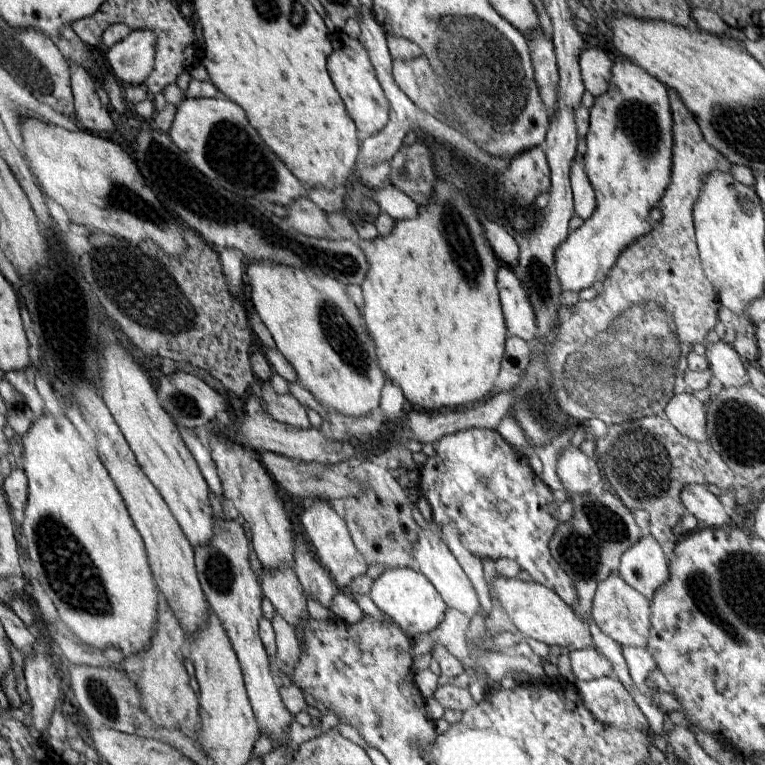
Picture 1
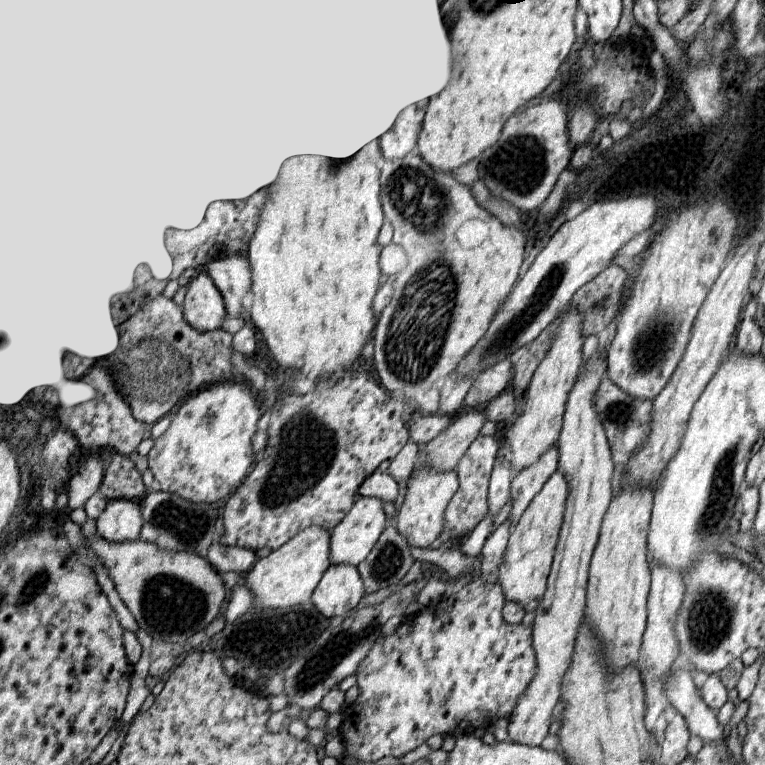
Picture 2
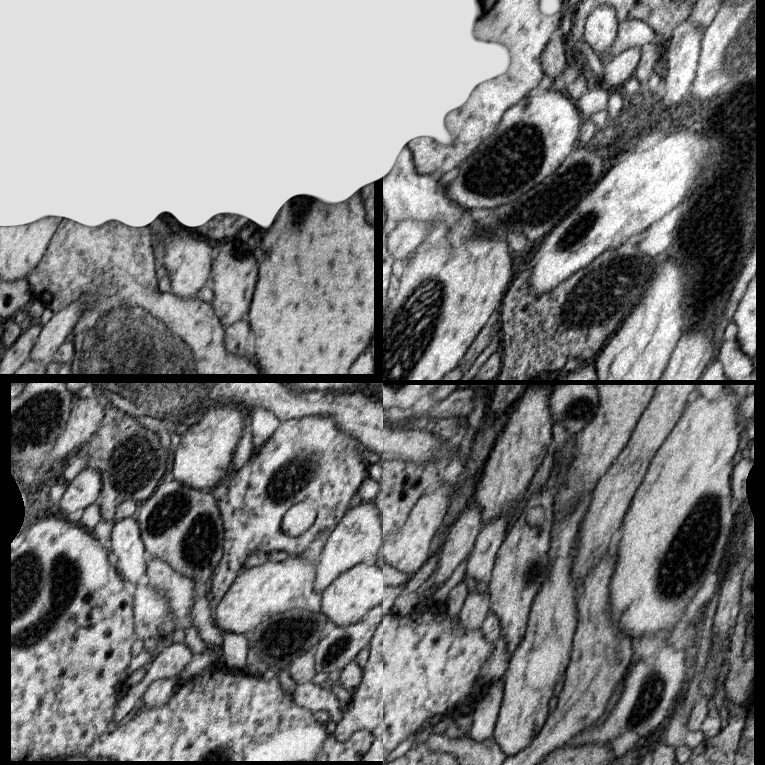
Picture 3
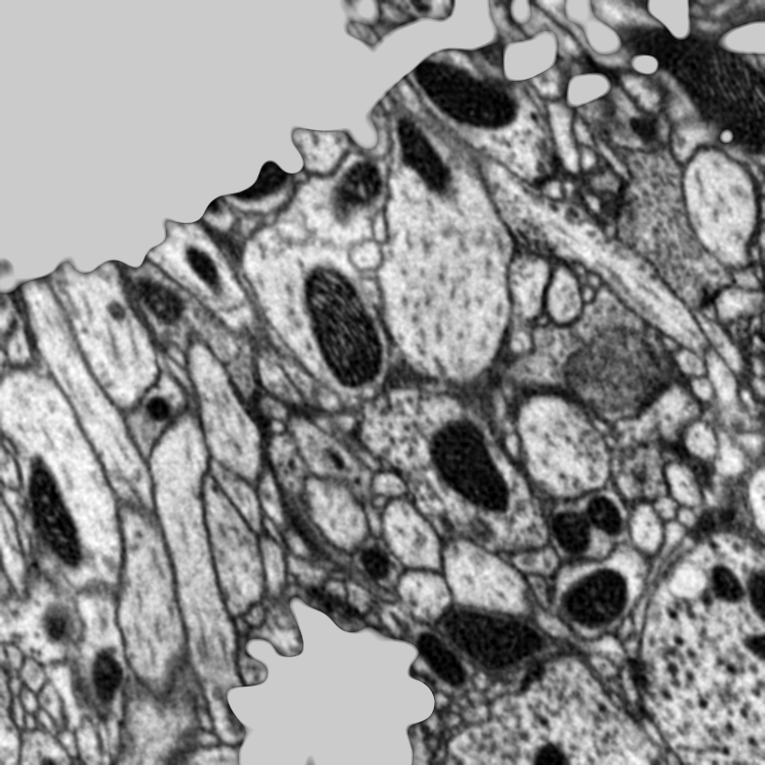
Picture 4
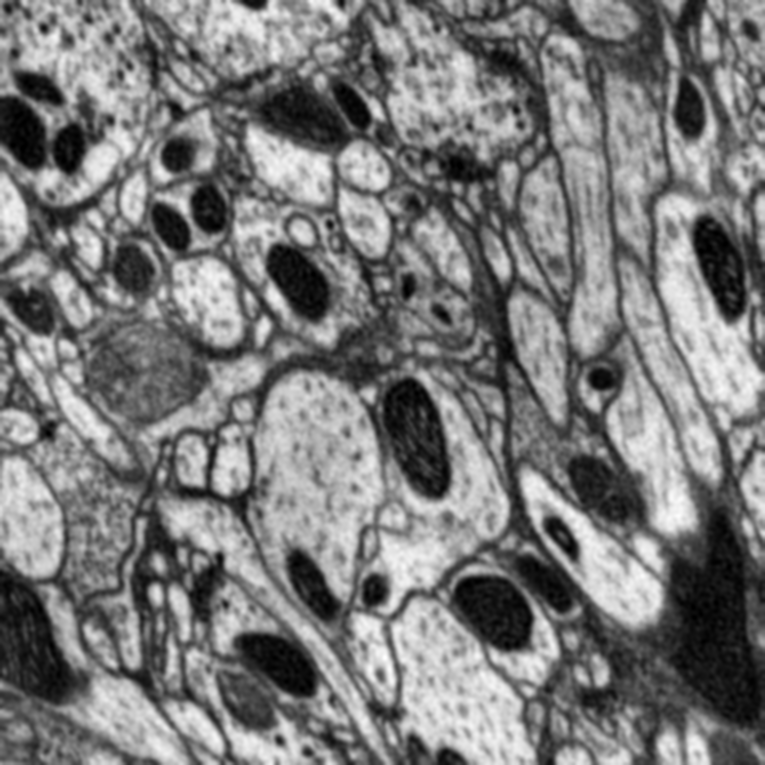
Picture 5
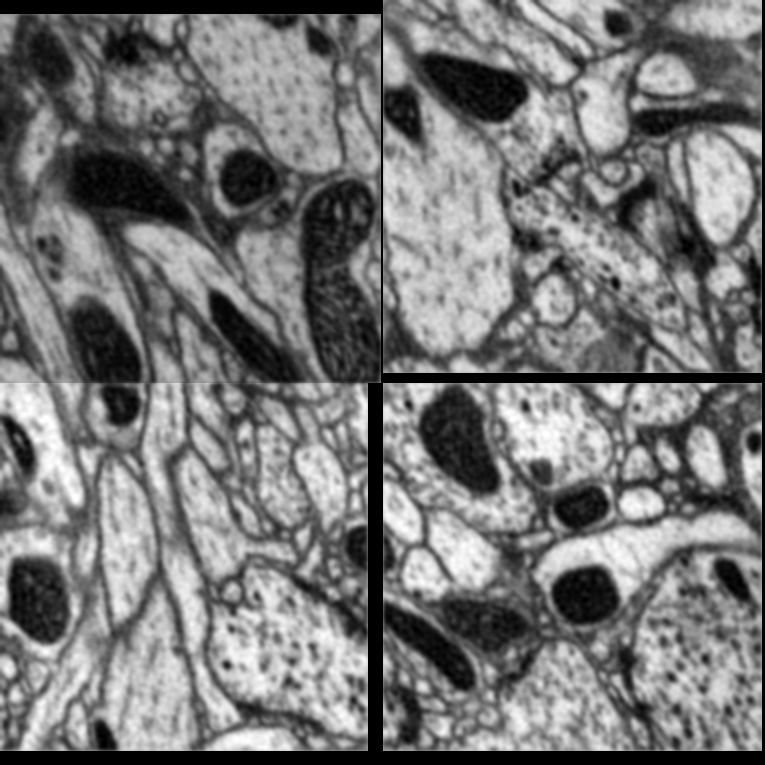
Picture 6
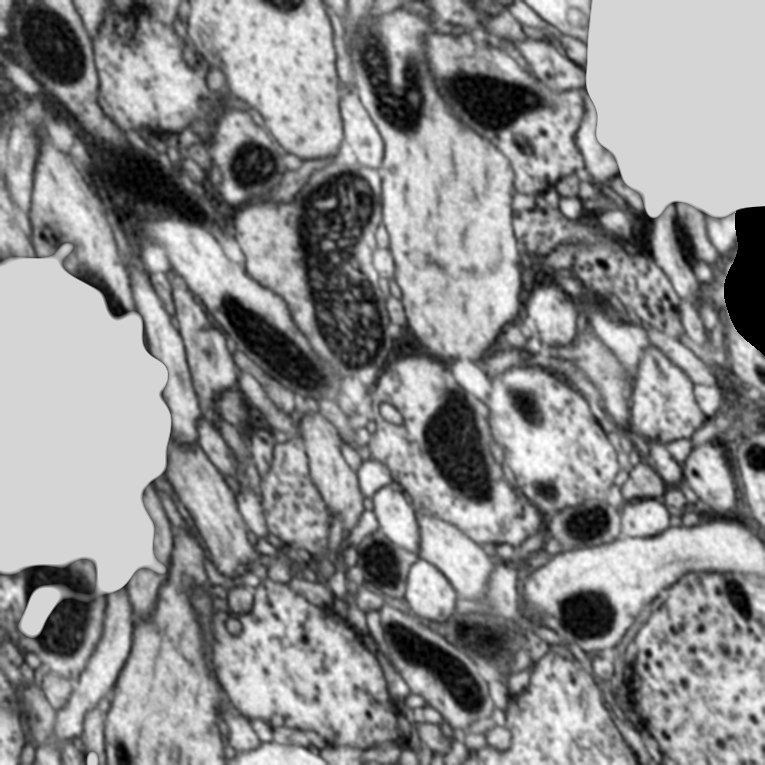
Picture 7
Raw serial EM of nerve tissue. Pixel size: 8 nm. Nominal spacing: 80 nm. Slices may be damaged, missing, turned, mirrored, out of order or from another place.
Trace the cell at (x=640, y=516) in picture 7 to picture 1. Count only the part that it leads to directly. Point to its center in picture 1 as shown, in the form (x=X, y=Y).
(x=644, y=565)

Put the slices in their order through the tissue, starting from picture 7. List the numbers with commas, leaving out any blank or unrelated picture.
7, 6, 2, 4, 5, 3, 1

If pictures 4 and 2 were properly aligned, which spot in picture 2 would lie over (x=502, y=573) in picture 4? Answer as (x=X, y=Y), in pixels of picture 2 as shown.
(x=262, y=573)

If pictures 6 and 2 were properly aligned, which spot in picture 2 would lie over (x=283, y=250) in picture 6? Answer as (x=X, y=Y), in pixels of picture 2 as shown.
(x=479, y=237)

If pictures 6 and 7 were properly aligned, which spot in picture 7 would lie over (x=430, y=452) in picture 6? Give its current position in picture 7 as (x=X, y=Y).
(x=433, y=467)

